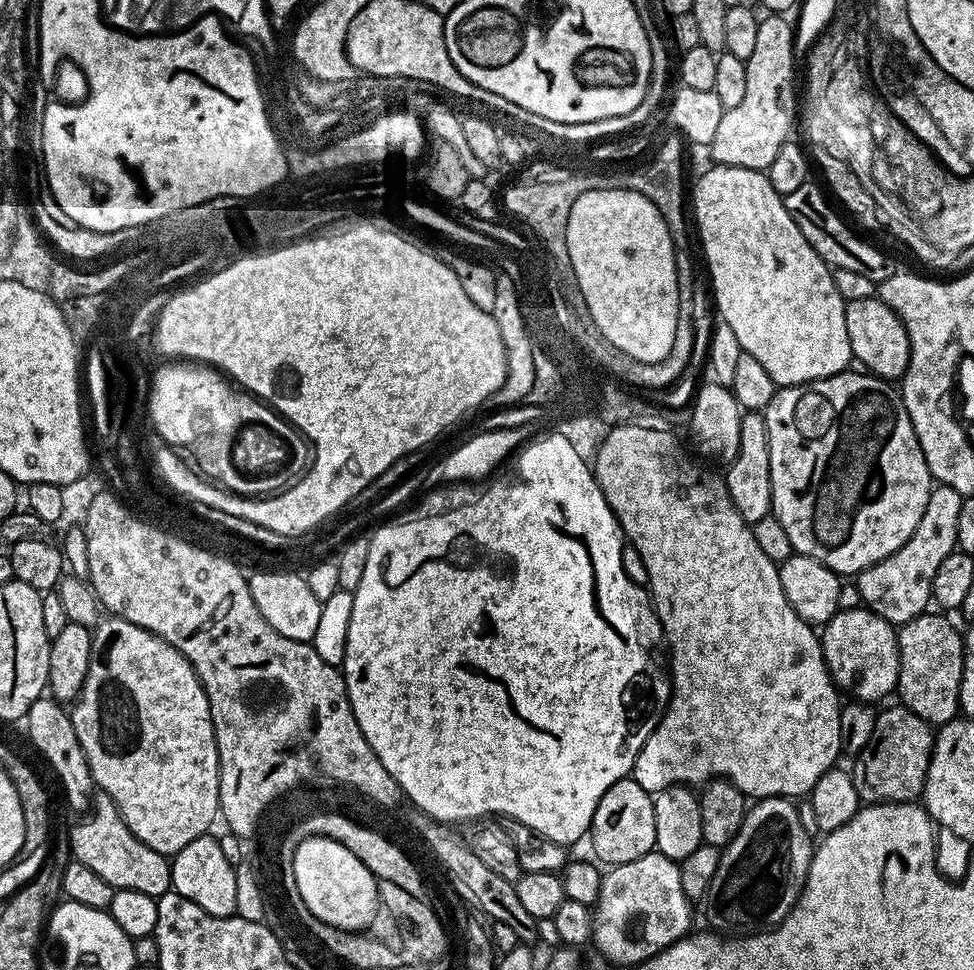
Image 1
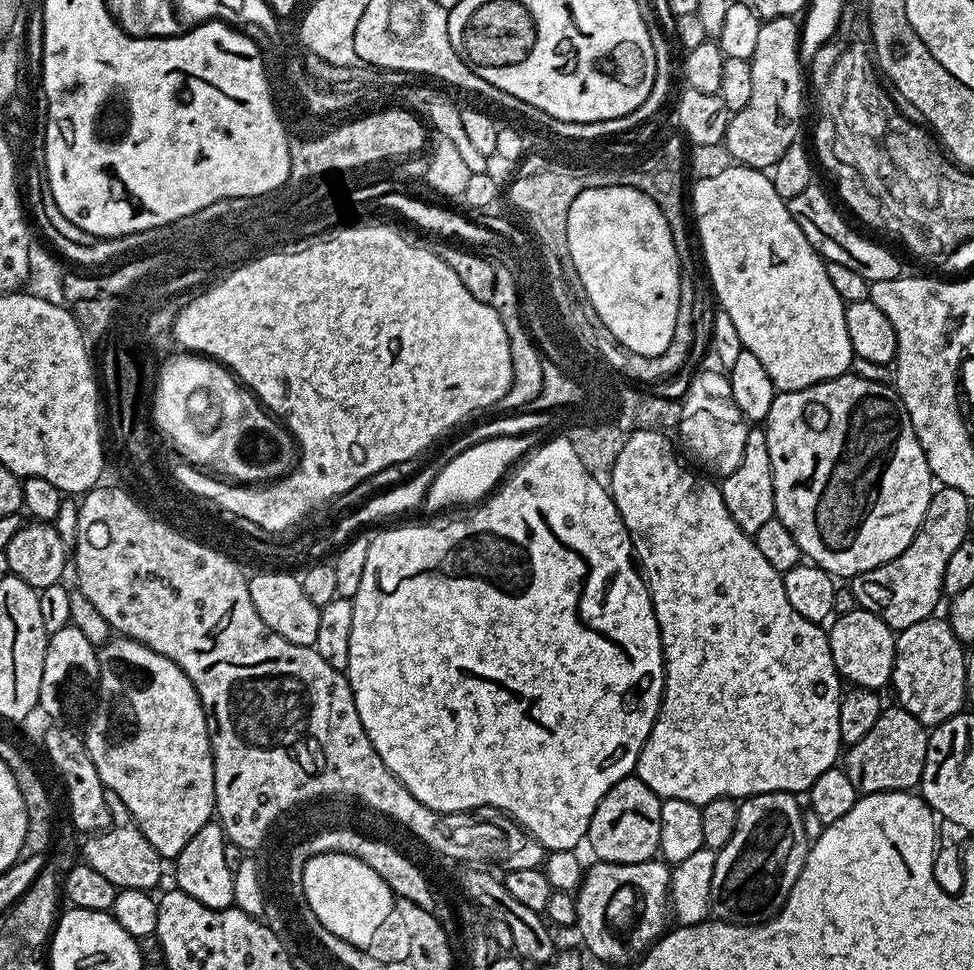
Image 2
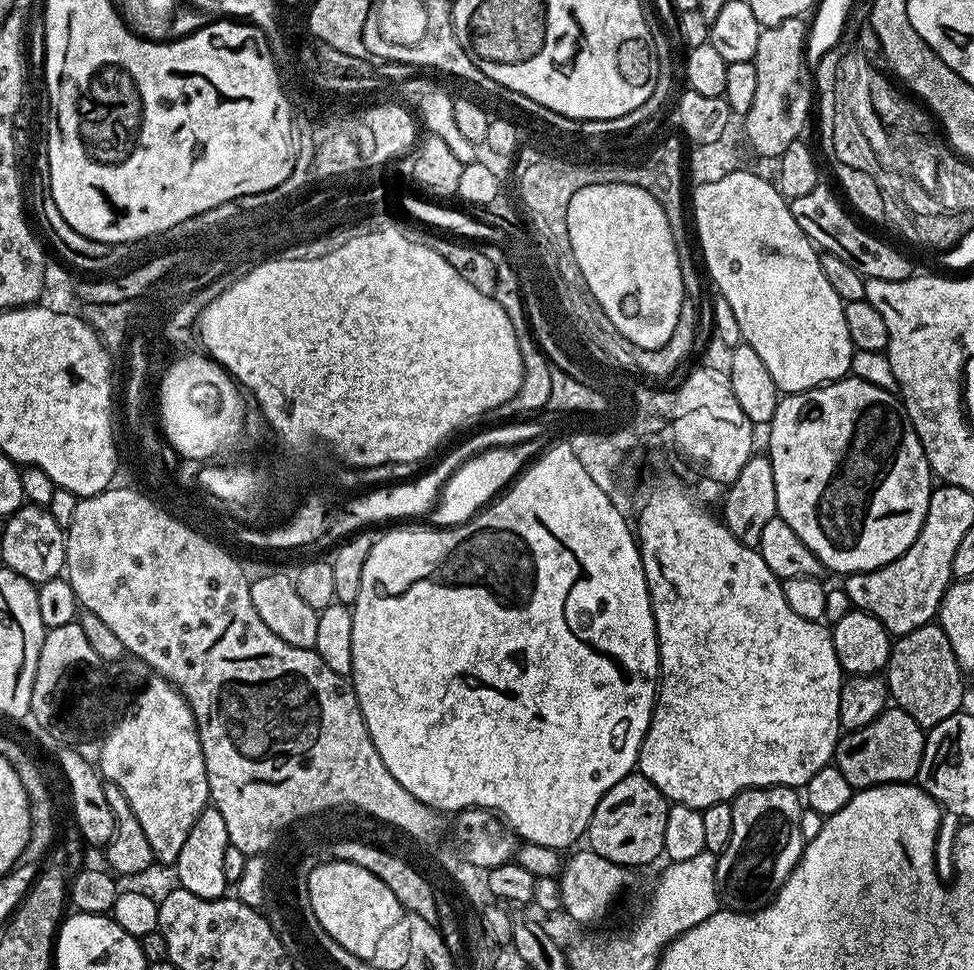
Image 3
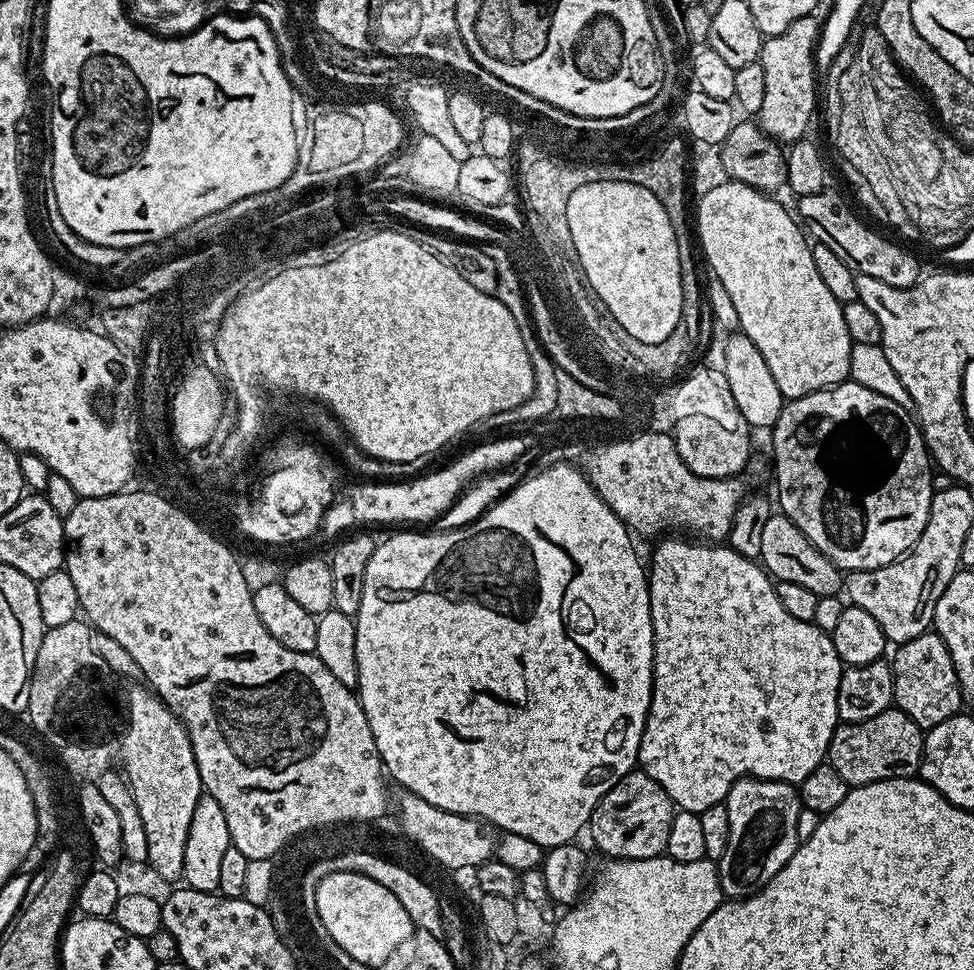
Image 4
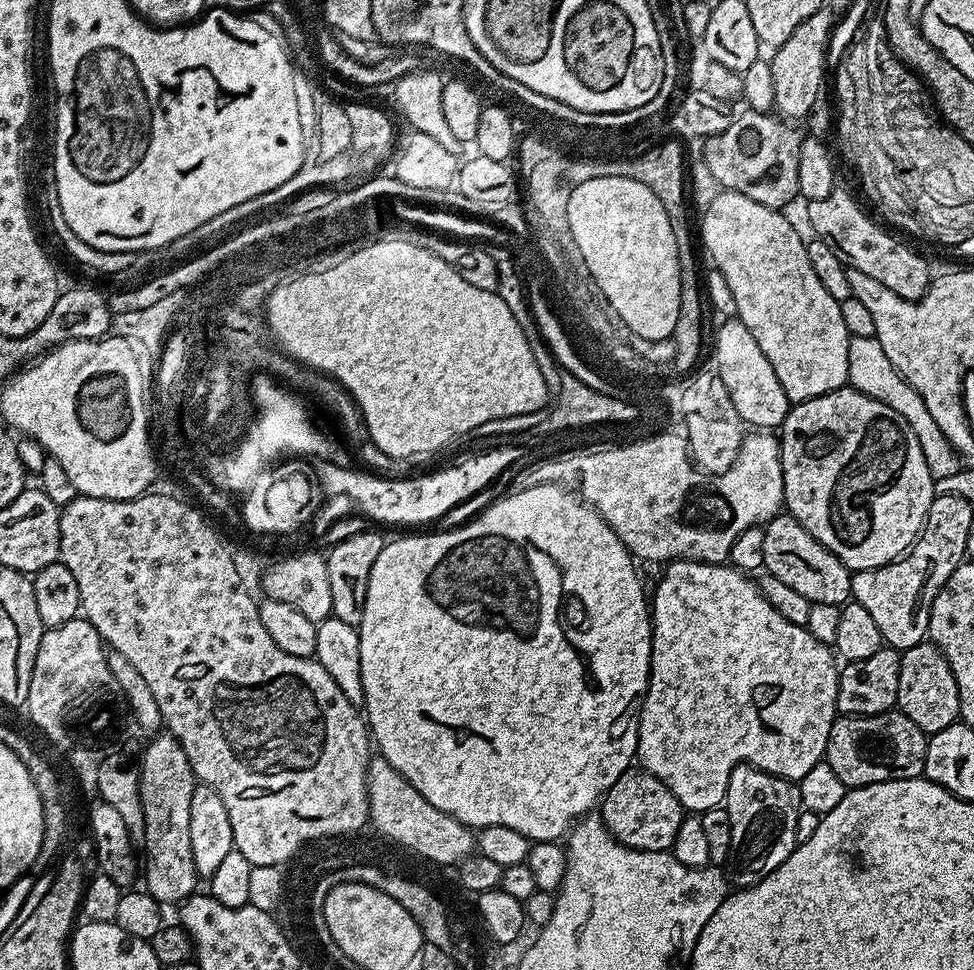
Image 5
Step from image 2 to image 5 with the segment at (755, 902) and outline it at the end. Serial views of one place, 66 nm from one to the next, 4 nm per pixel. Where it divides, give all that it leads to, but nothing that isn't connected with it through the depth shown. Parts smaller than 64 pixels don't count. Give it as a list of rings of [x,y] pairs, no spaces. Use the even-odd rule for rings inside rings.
[[[739,764],[734,766],[730,774],[728,789],[724,795],[723,807],[730,814],[730,857],[731,867],[736,867],[740,873],[737,874],[737,885],[747,886],[756,884],[760,877],[769,876],[790,854],[796,849],[796,831],[798,830],[798,814],[800,813],[800,790],[791,780],[783,780],[780,776],[770,774],[766,770],[756,768],[753,764]]]

